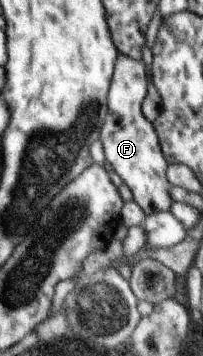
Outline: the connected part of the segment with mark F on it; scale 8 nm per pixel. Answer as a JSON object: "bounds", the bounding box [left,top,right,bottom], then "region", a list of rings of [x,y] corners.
{"bounds":[100,54,171,215],"region":[[[124,54],[117,55],[113,78],[107,95],[108,115],[104,120],[100,137],[105,159],[121,177],[136,202],[146,215],[171,209],[171,183],[167,178],[168,162],[160,147],[153,123],[142,114],[141,105],[148,93],[149,67],[142,60]]]}

